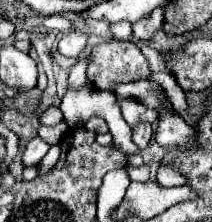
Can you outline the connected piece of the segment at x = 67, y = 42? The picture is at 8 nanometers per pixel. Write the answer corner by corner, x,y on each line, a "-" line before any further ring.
72,29
70,33
66,33
66,35
60,39
58,51
62,51
64,57
78,57
80,51
84,49
86,41
88,41
88,35
86,35
86,33

